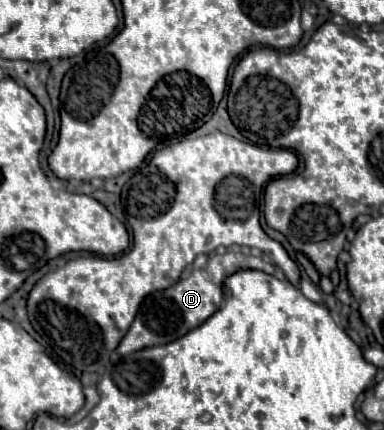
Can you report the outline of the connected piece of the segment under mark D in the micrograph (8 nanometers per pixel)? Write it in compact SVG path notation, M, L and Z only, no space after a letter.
M242 253L212 255L208 259L206 269L194 269L190 277L180 279L176 285L148 295L116 351L120 355L130 355L132 351L140 351L144 347L170 343L172 339L180 339L180 335L186 335L188 331L196 329L200 323L204 323L204 319L212 317L220 309L224 301L224 293L222 293L224 279L242 269L260 269L266 271L268 275L274 275L274 265L264 263L260 257L254 255L242 255Z

